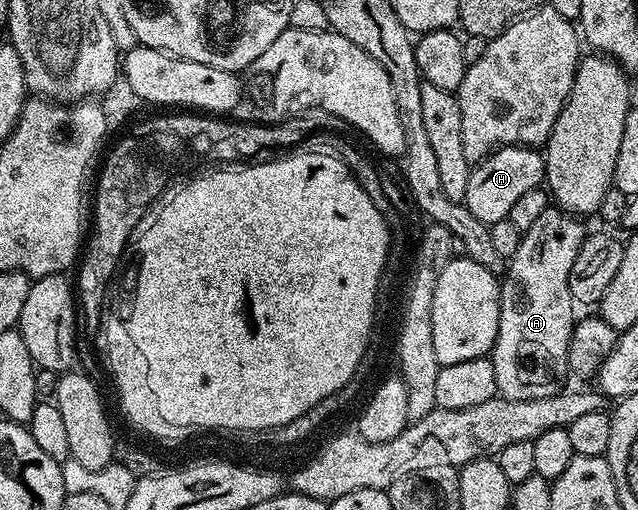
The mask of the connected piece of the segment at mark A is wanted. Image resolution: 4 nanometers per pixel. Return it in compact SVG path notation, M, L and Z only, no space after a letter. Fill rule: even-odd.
M547 207L544 215L540 215L540 219L536 219L536 223L532 223L532 227L523 232L520 247L516 247L516 255L509 258L505 266L500 281L500 323L492 350L499 397L523 401L544 399L563 392L565 385L562 384L568 378L568 343L576 320L576 302L570 293L570 272L572 263L576 263L582 240L588 235L588 229L578 221L581 220L573 213L565 213L557 207Z

